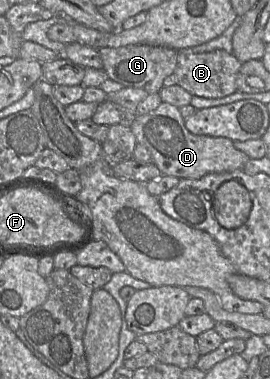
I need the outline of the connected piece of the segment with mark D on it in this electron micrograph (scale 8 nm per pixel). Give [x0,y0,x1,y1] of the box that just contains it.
[130,102,250,179]

